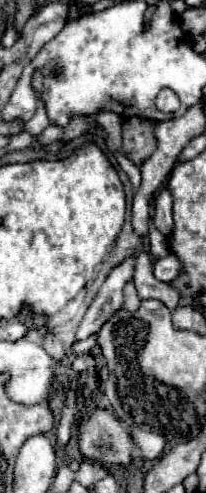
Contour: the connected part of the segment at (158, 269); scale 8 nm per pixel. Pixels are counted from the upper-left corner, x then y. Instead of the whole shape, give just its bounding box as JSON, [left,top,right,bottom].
[154,254,178,282]

